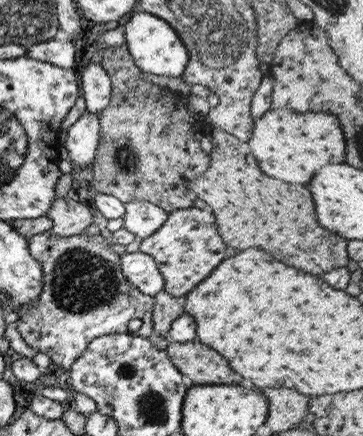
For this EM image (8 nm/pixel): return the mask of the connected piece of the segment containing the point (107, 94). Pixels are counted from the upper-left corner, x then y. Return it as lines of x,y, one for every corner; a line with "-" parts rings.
88,63
80,74
85,111
98,115
111,98
111,80
100,63

